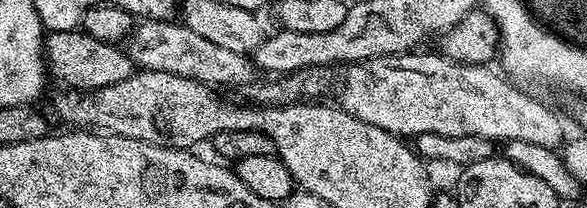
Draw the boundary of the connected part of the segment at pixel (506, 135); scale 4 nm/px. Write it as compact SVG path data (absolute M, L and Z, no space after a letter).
M424 51L397 53L394 57L375 57L349 64L343 70L344 86L340 89L339 108L362 119L362 123L374 123L374 127L382 127L382 131L395 133L401 139L414 139L418 135L433 133L447 137L474 135L485 137L494 143L538 143L538 147L555 150L565 144L563 119L538 98L523 93L516 86L519 84L513 83L507 76L499 72L496 74L492 67L452 61L439 51L420 52Z

